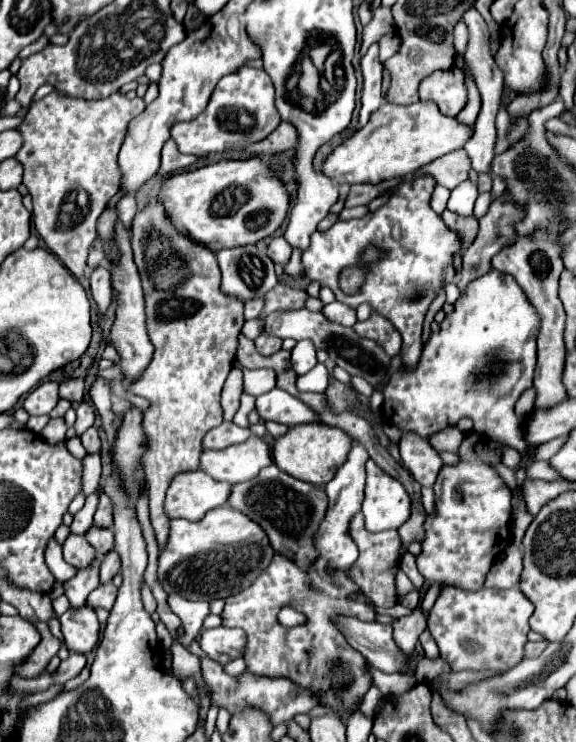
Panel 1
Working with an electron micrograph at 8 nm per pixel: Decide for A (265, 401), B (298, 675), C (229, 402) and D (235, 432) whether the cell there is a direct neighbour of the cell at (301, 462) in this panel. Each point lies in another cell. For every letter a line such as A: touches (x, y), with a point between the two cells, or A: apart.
A: touches (304, 423)
B: touches (341, 465)
C: apart
D: apart

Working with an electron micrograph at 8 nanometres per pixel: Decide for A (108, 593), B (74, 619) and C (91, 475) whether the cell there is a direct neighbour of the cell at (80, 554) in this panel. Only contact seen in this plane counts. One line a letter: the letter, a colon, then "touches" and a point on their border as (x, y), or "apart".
A: apart
B: apart
C: apart

